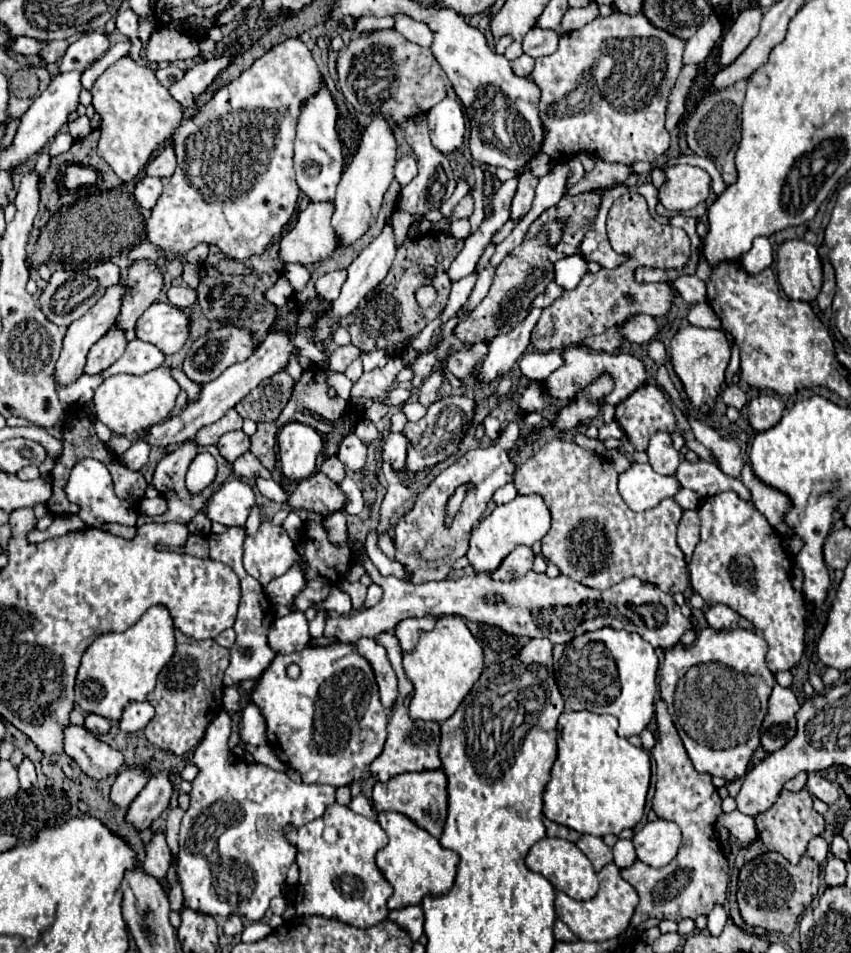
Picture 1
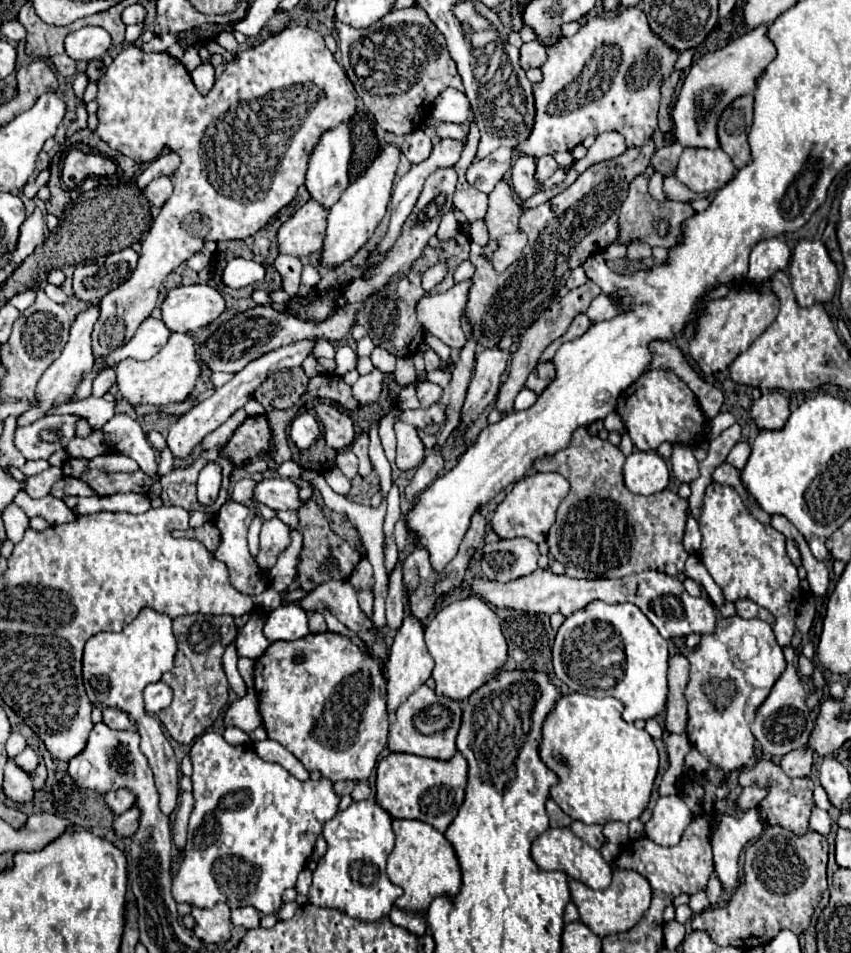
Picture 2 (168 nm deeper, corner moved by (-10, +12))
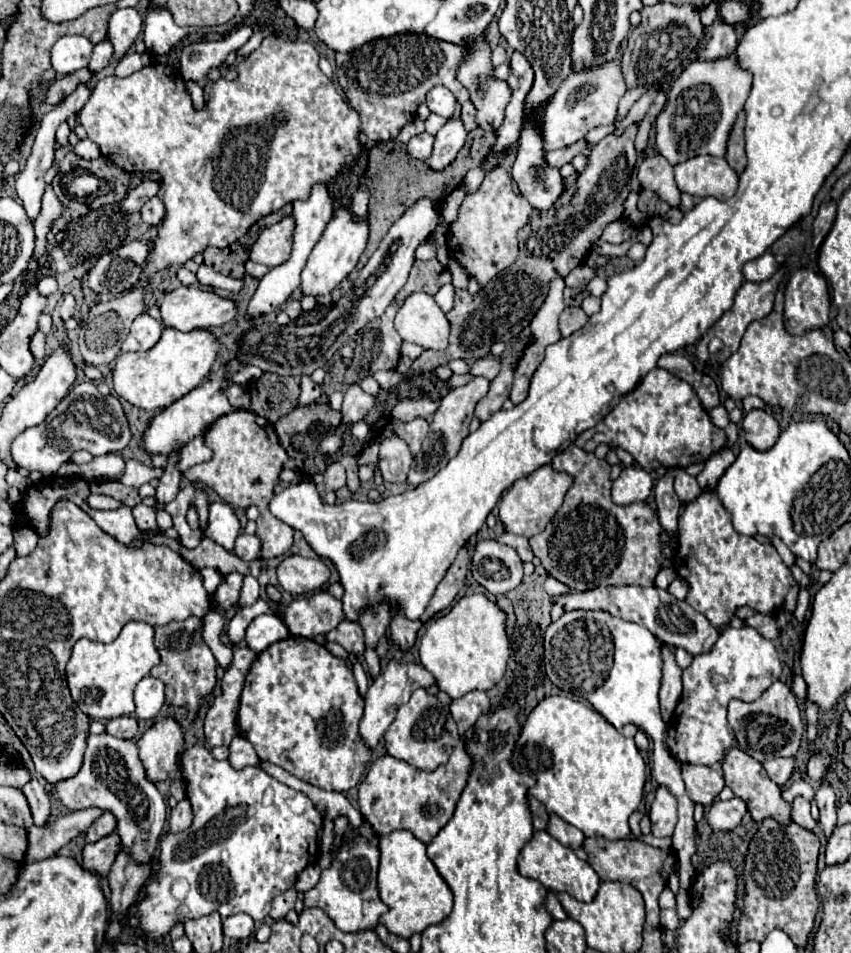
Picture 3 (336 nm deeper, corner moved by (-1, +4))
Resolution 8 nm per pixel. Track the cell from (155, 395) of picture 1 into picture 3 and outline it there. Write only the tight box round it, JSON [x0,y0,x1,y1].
[113,329,219,411]

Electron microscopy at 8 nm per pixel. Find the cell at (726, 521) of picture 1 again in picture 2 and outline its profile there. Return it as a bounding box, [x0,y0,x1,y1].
[698,482,800,647]

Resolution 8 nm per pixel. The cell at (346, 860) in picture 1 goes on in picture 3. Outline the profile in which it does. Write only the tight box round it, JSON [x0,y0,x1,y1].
[303,821,387,933]

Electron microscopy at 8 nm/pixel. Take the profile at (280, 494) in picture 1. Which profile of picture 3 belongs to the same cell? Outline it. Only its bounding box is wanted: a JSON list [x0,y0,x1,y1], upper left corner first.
[365,647,379,677]

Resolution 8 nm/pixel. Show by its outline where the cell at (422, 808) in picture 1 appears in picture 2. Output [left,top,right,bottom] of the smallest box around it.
[376,751,468,833]

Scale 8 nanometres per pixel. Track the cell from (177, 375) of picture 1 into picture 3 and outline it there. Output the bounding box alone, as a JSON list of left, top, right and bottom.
[230,366,264,385]

